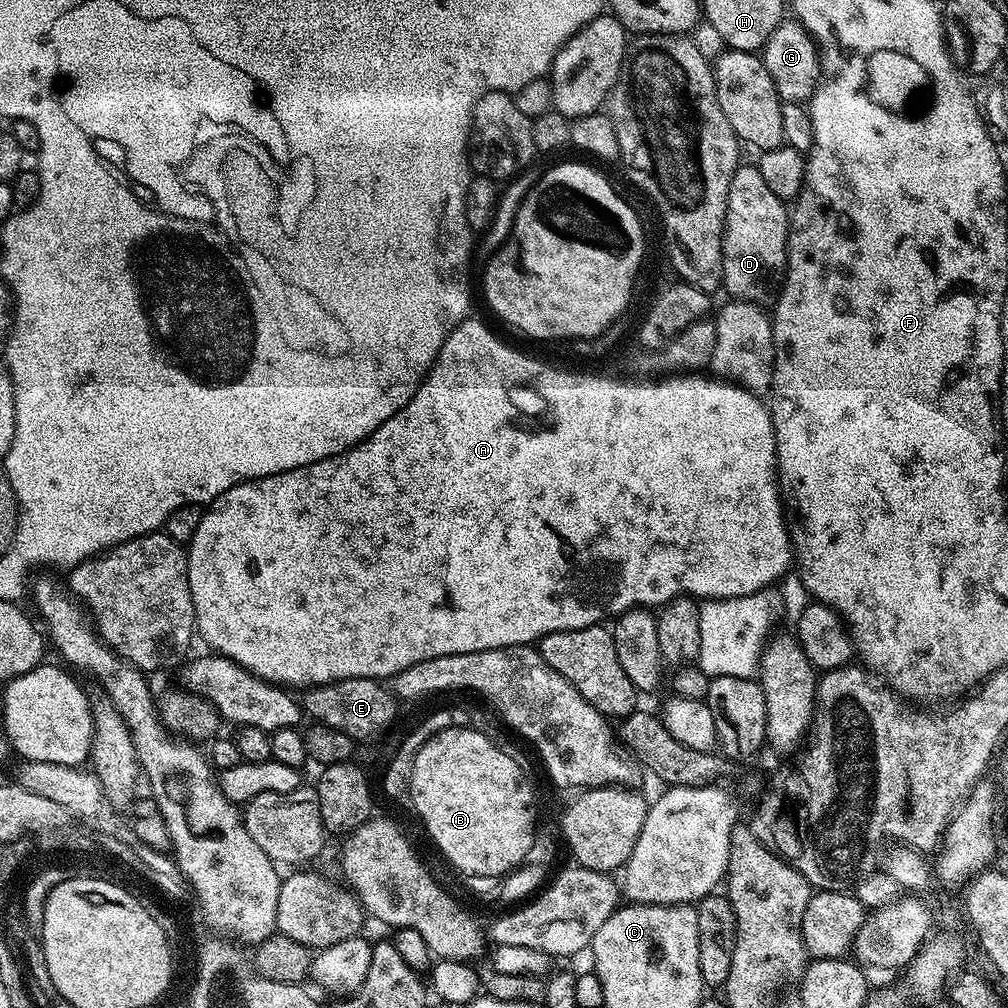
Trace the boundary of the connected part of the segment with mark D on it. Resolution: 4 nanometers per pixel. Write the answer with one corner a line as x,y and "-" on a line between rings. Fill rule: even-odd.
741,163
737,168
734,178
730,182
730,190
728,191
728,209
724,215
724,253
722,254
722,288
723,291
729,292
732,300
745,300
751,304
768,306
775,301
784,282
784,274
788,267
788,234
790,231
790,208
785,201
778,198
778,194
774,194
774,190
770,190
770,186
766,186
765,180
762,179
759,167
755,163

